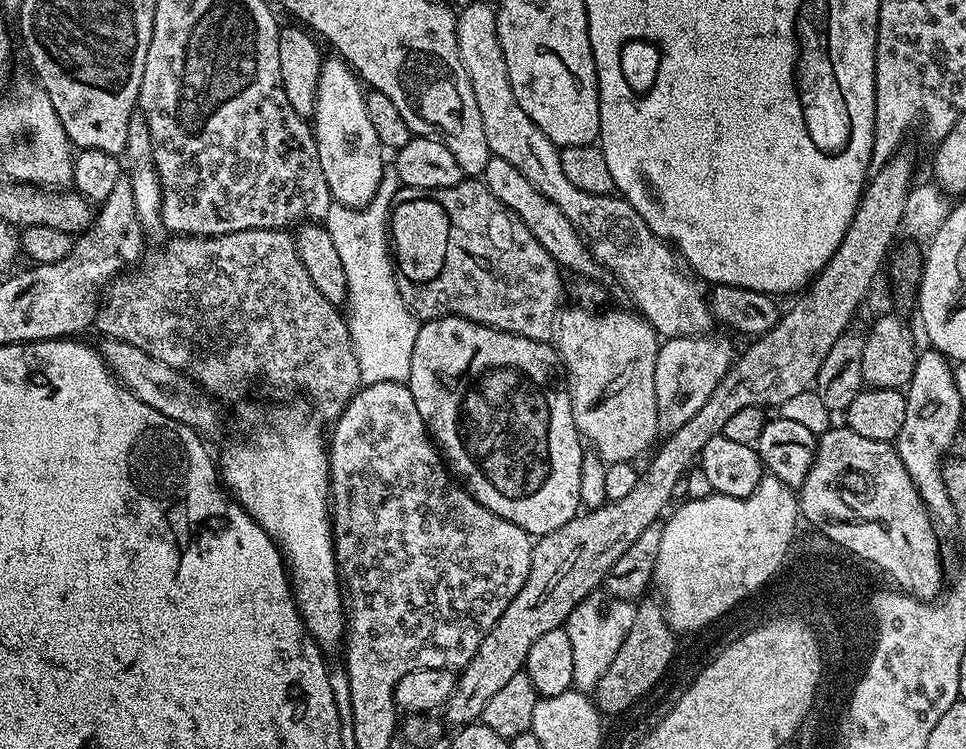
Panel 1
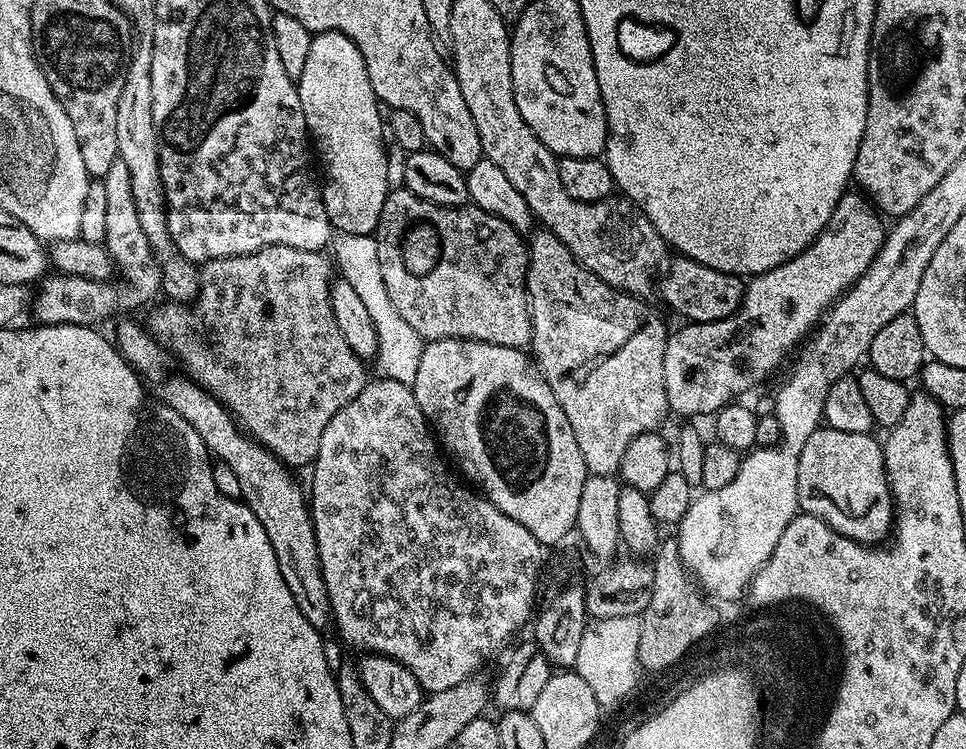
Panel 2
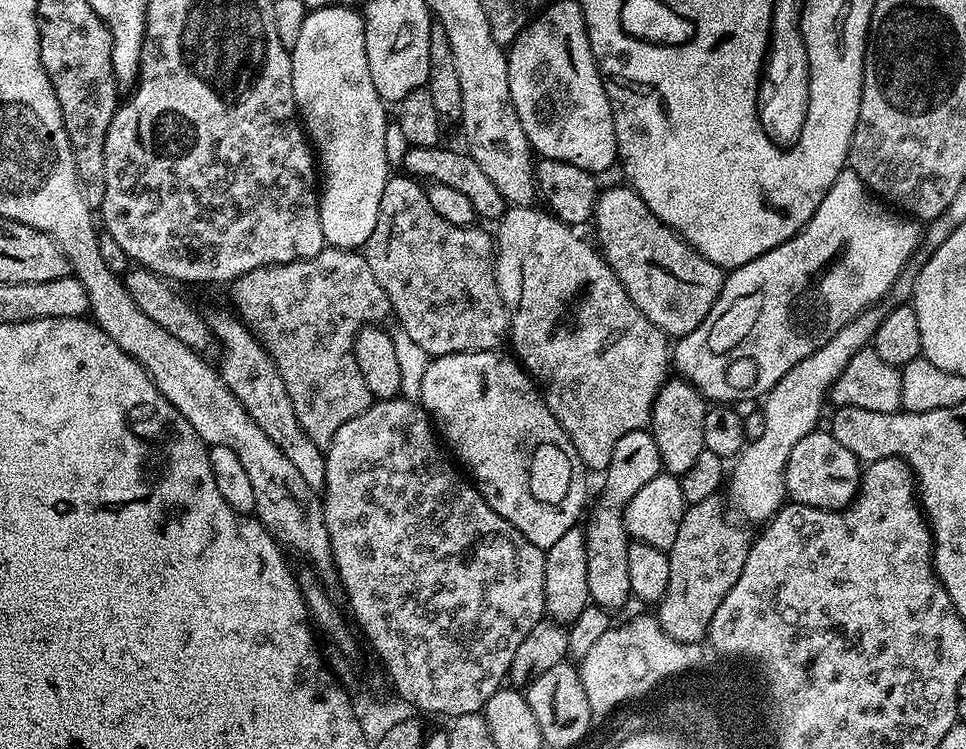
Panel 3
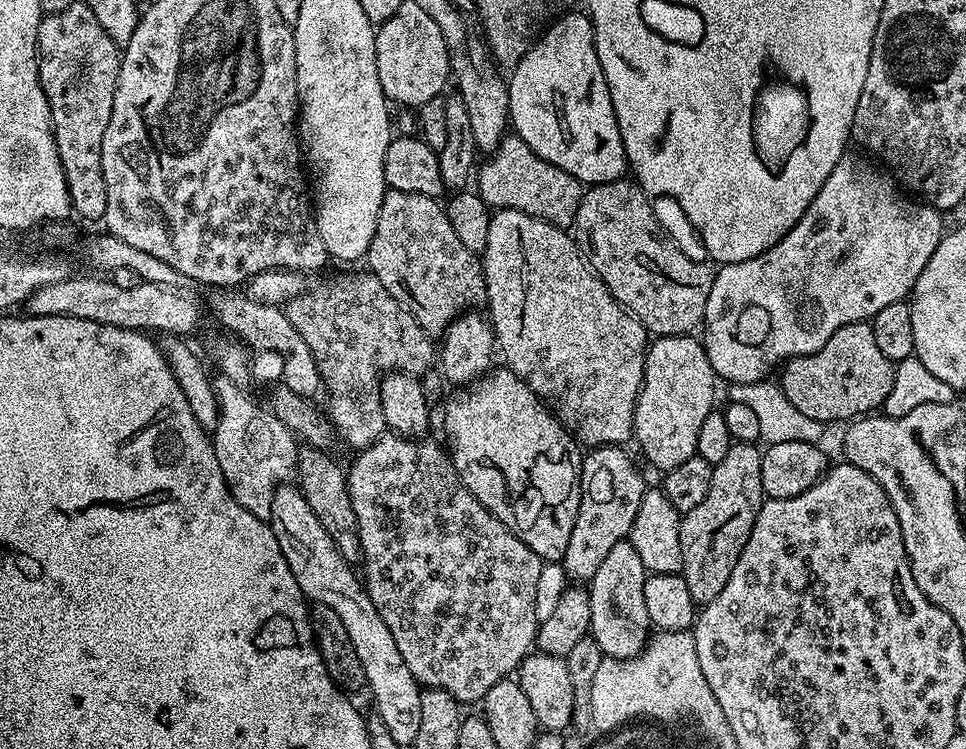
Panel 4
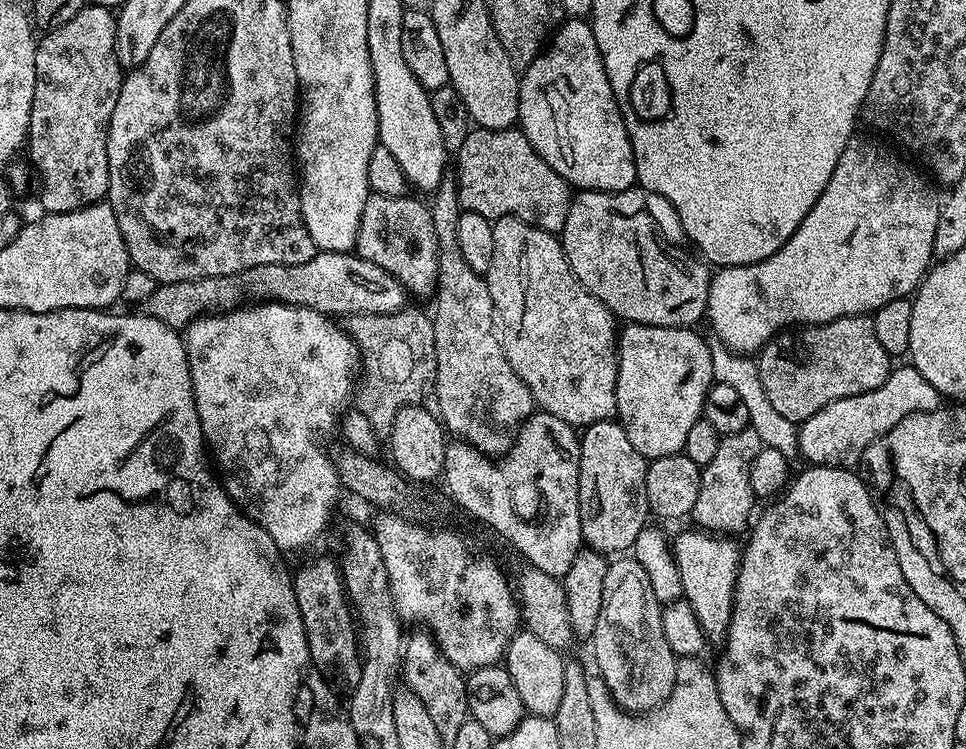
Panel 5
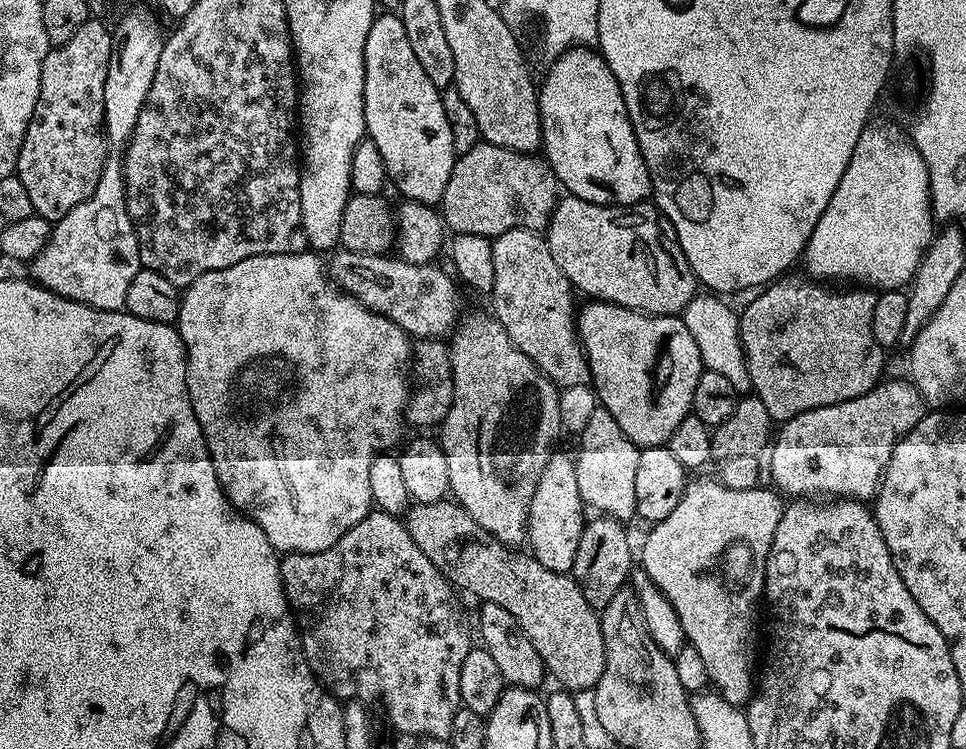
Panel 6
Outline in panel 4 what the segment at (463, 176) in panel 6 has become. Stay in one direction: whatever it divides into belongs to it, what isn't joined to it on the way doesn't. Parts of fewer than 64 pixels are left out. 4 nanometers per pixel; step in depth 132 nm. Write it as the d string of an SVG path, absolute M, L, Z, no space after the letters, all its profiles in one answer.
M505 135L485 160L488 161L485 164L483 161L475 173L474 188L488 203L489 209L513 208L565 230L575 225L578 206L586 191L585 185L566 174L566 170L558 170L558 166L538 158L538 154L534 154L534 150L530 150L520 136Z

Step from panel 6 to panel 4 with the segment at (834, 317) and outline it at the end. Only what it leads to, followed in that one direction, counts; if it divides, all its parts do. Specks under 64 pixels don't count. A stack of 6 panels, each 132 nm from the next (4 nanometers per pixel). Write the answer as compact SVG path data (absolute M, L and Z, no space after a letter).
M871 323L847 324L842 330L834 330L830 342L822 346L814 354L794 356L783 365L784 373L778 377L780 389L790 398L790 406L798 410L798 414L806 414L806 418L819 420L821 424L831 425L831 420L851 421L853 418L867 416L883 409L890 390L894 390L894 374L896 364L882 350L878 350L878 342L874 342L874 330Z

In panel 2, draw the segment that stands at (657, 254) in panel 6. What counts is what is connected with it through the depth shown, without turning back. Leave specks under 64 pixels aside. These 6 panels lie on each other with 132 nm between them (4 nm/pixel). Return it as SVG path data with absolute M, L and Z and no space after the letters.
M677 255L675 259L667 265L666 271L659 277L658 296L660 292L661 298L678 315L685 316L683 318L685 321L709 324L730 318L739 310L746 287L741 277L726 274L722 270L714 270L710 266L702 266L698 261L689 260L686 256Z

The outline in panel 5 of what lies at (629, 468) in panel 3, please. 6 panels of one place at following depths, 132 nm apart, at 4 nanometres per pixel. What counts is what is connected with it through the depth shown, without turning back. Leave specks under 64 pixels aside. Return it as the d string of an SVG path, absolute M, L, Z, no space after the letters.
M616 558L606 570L606 582L602 585L602 614L598 614L598 626L590 638L592 656L596 659L595 671L603 678L612 700L629 714L647 714L667 702L676 685L678 657L670 650L666 634L662 634L662 605L654 598L650 577L635 558Z

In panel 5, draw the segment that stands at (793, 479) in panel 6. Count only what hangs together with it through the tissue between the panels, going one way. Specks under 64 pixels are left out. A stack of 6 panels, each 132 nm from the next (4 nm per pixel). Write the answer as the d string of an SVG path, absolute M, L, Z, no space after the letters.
M896 366L886 378L886 382L882 382L882 386L878 386L878 390L866 390L866 394L832 400L822 410L818 410L818 414L802 421L796 434L796 446L799 455L801 457L804 455L808 459L809 465L822 468L855 469L861 463L866 446L870 446L870 442L882 438L882 434L886 434L891 428L898 426L898 422L902 422L902 418L919 412L933 412L935 408L941 407L941 404L940 392L934 390L934 386L930 386L930 382L926 382L926 378L922 378L922 374L918 374L916 368Z

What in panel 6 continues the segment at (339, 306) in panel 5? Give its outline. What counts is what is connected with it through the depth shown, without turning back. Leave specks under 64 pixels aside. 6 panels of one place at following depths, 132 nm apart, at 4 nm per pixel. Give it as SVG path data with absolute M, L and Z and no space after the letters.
M343 250L337 251L332 258L330 279L337 289L347 292L370 310L390 318L400 329L407 332L409 337L447 337L461 319L461 289L453 273L448 270L443 272L436 268L435 263L411 264L392 254Z

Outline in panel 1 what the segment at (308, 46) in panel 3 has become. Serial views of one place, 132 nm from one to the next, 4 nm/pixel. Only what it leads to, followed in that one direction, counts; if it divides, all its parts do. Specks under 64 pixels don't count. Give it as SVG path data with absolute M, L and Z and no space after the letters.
M333 58L321 63L314 113L318 162L322 162L322 174L326 174L333 201L347 208L365 208L370 203L386 167L385 149L380 147L378 134L374 134L370 114L366 114L365 95L361 81L347 62Z

